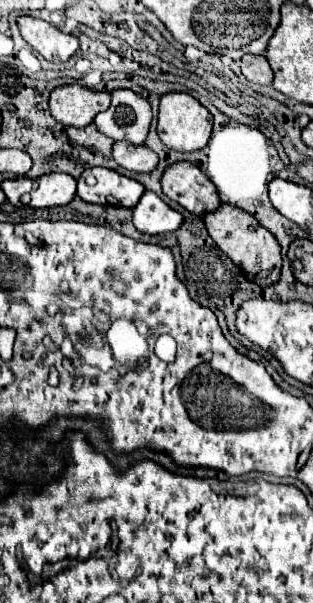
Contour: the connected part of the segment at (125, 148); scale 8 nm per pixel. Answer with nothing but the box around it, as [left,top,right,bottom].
[112,142,158,172]

